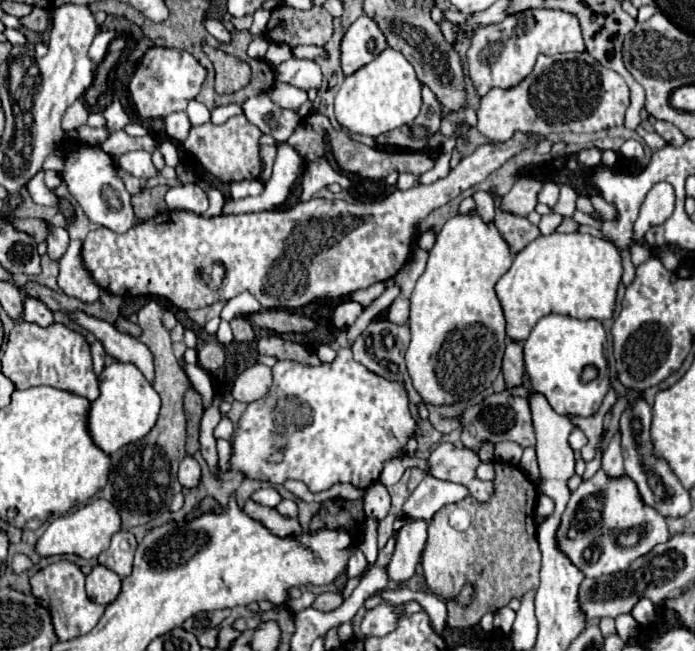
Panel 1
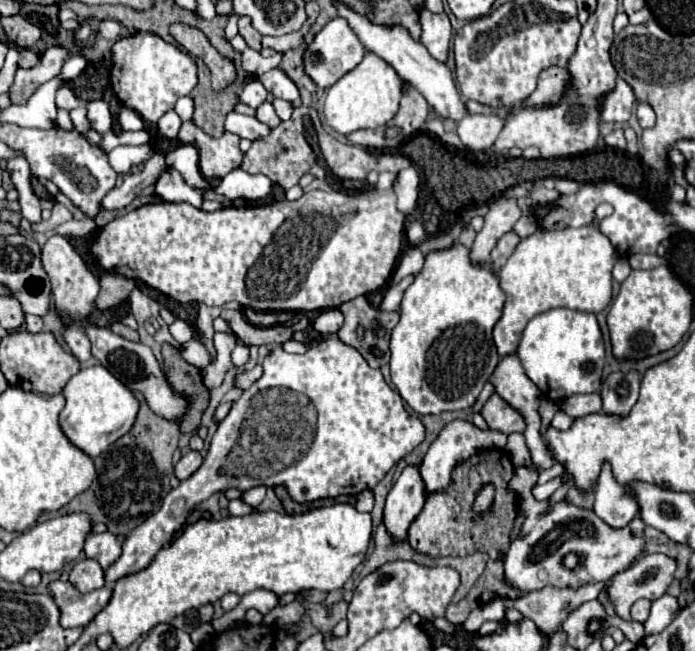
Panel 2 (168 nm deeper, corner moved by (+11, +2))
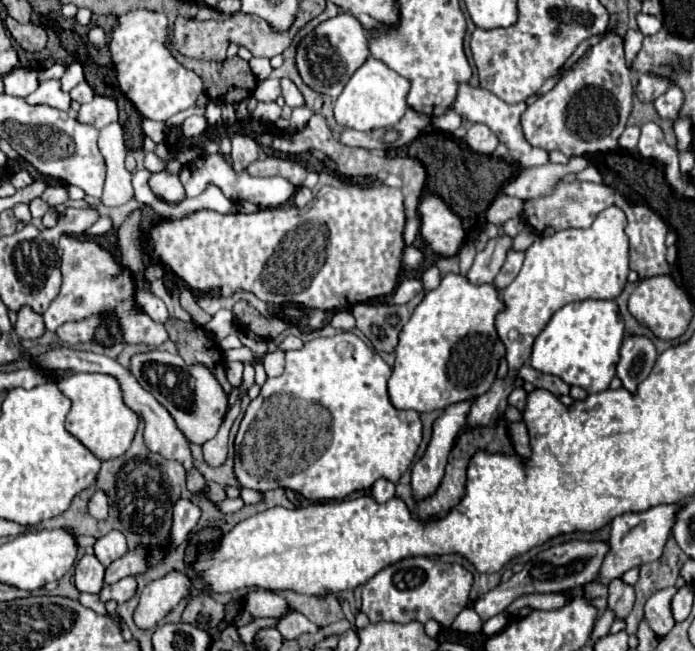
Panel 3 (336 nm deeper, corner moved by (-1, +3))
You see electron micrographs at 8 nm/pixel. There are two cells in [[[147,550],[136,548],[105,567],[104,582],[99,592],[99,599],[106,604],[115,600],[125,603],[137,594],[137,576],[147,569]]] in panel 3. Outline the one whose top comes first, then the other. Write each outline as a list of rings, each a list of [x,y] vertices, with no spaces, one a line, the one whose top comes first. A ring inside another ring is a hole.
[[[143,548],[128,550],[126,555],[105,567],[105,584],[114,584],[128,576],[139,576],[140,573],[147,569],[146,560],[147,550]]]
[[[128,576],[114,584],[105,584],[99,592],[99,599],[106,604],[108,600],[115,600],[117,604],[125,603],[137,594],[137,578]]]

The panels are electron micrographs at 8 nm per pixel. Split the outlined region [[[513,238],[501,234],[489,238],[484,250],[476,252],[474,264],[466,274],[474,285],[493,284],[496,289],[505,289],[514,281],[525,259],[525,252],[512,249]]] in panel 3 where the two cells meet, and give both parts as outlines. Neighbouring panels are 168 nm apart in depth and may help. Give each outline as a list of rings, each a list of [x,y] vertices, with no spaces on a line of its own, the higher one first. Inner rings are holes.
[[[506,234],[489,238],[485,249],[476,252],[474,264],[465,276],[468,282],[474,285],[493,284],[512,245],[513,238]]]
[[[511,248],[507,253],[504,264],[500,268],[500,272],[498,272],[498,275],[496,275],[493,281],[494,287],[499,290],[508,287],[508,285],[514,281],[514,278],[517,277],[524,259],[525,252],[514,251],[514,249]]]

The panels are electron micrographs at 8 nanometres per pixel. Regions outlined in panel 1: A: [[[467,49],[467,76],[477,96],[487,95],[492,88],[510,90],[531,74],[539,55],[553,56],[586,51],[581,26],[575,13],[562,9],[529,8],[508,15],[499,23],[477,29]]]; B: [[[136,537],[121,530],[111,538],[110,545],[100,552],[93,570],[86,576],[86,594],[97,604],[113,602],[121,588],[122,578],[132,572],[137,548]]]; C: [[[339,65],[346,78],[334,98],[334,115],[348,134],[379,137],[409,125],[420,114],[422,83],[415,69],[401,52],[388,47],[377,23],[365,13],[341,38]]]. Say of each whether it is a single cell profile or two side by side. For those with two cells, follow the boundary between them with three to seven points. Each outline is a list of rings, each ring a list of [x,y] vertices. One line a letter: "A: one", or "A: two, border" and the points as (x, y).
A: one
B: two, border (96, 563), (105, 565), (121, 579)
C: two, border (388, 47), (385, 47), (373, 59), (346, 77)

